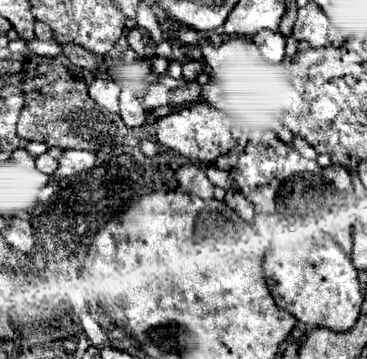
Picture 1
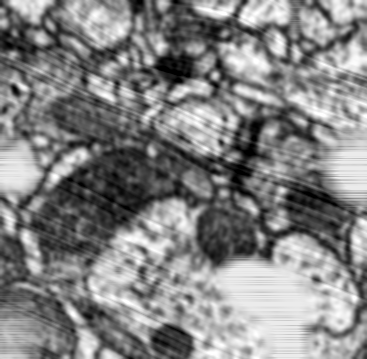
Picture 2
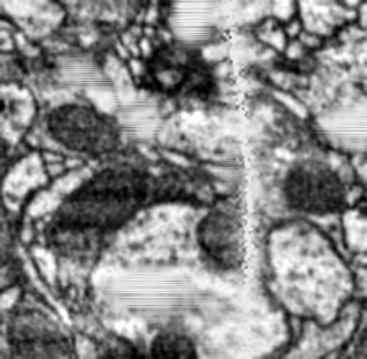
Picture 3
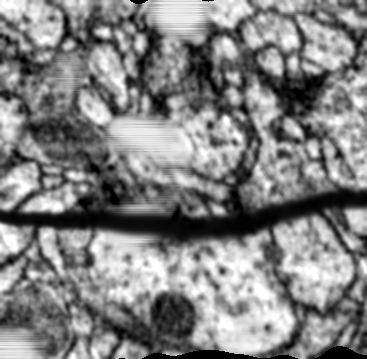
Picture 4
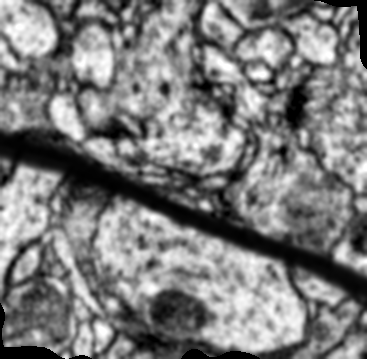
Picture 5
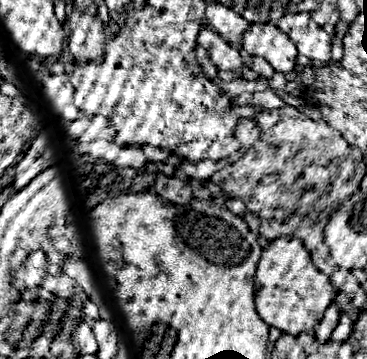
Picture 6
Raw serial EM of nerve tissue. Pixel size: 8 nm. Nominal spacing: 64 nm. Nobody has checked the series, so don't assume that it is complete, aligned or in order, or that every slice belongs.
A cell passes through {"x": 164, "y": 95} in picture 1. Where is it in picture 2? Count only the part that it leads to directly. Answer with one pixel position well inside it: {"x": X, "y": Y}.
{"x": 157, "y": 93}

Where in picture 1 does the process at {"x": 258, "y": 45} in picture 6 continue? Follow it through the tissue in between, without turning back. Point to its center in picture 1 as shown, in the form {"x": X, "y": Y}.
{"x": 263, "y": 6}

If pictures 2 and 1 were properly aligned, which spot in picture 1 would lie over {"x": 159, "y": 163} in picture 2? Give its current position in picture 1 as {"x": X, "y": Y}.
{"x": 153, "y": 167}

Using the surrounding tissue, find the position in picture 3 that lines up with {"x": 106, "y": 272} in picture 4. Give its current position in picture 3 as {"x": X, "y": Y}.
{"x": 107, "y": 304}

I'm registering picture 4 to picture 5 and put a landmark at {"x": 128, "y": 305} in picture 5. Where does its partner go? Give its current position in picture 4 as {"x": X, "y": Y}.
{"x": 131, "y": 310}

